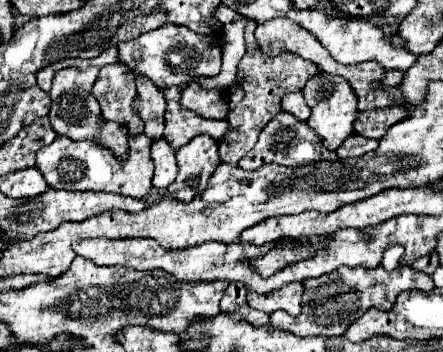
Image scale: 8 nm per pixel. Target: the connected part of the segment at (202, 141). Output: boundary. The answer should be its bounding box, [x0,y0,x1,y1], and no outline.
[168,134,220,202]

